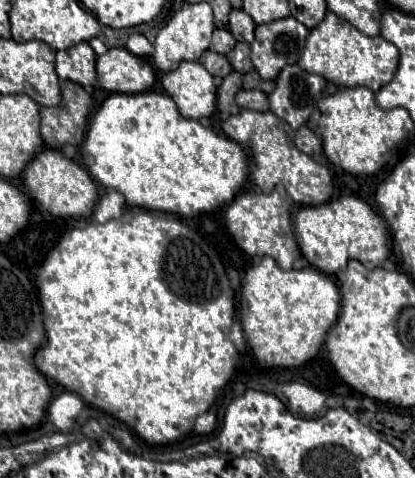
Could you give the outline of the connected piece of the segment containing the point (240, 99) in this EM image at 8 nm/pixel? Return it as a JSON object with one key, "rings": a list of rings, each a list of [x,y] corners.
{"rings":[[[240,90],[236,94],[236,104],[240,108],[248,108],[248,110],[258,110],[258,112],[266,112],[268,110],[268,98],[264,92],[260,90]]]}

